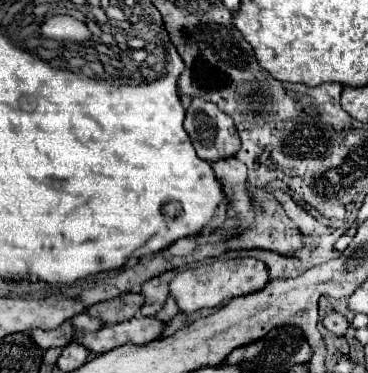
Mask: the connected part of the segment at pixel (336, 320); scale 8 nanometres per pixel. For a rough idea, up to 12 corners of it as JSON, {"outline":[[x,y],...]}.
{"outline":[[329,313],[323,325],[335,333],[345,335],[349,323],[339,313]]}

